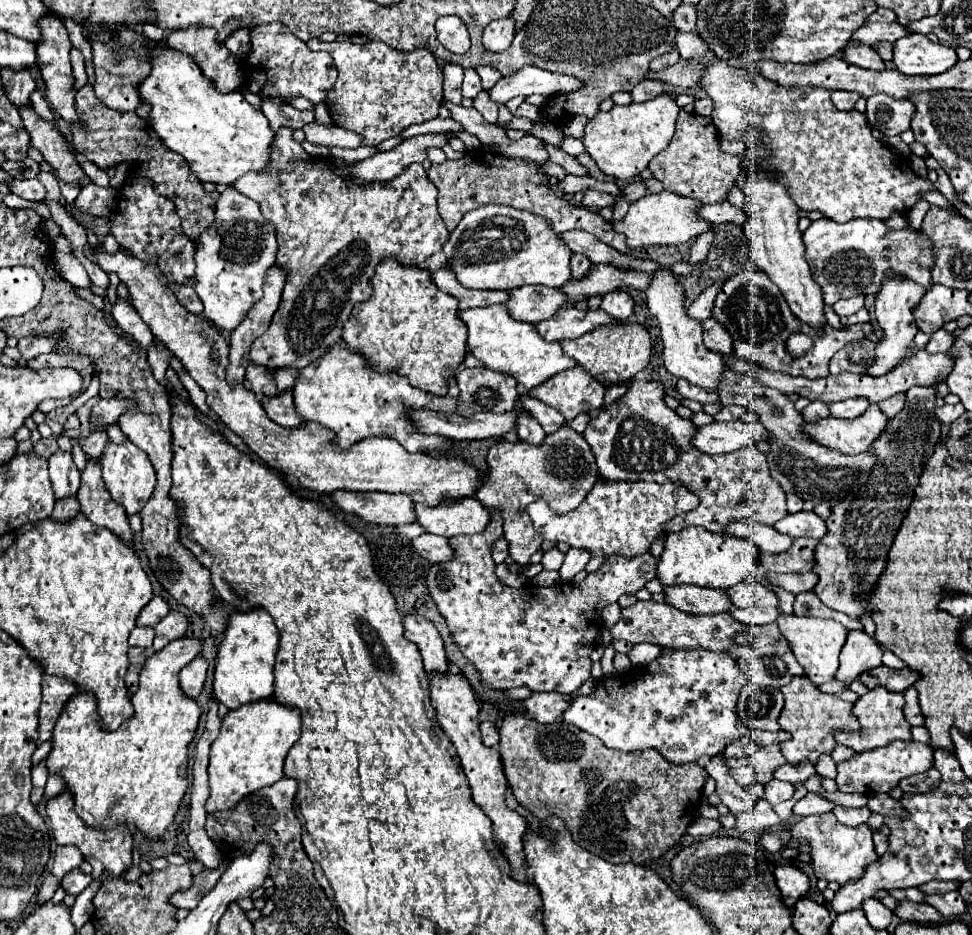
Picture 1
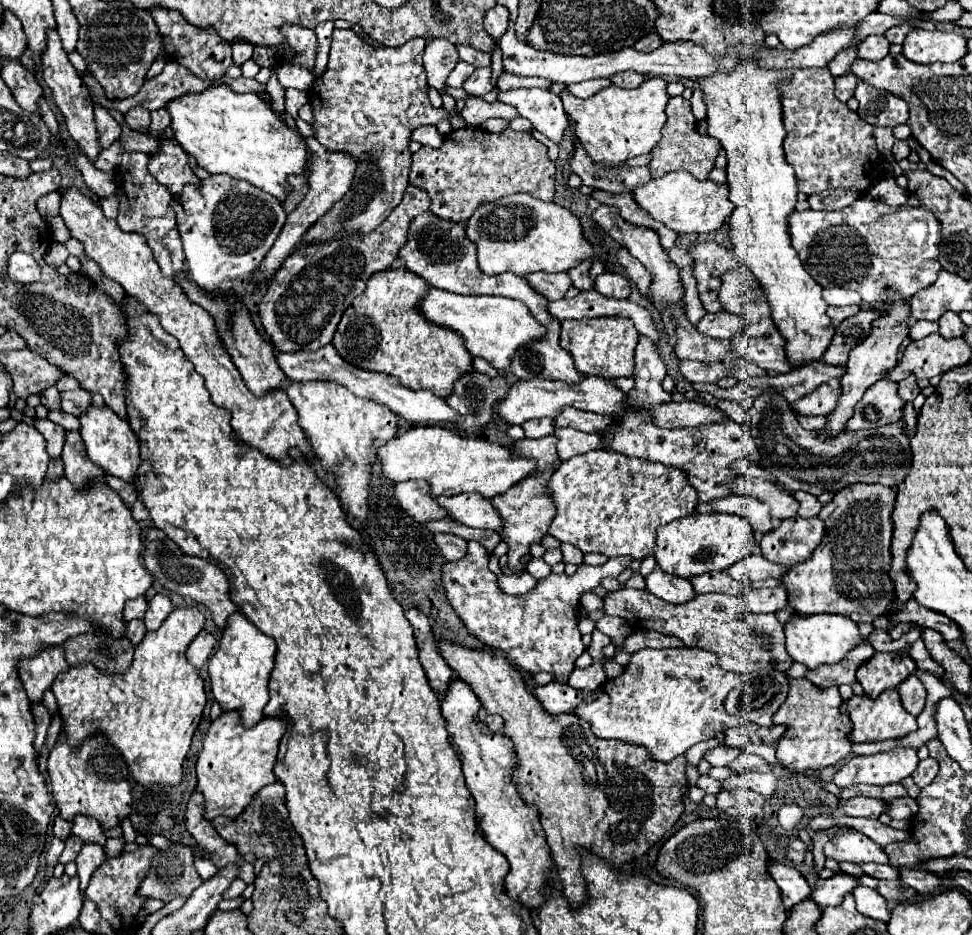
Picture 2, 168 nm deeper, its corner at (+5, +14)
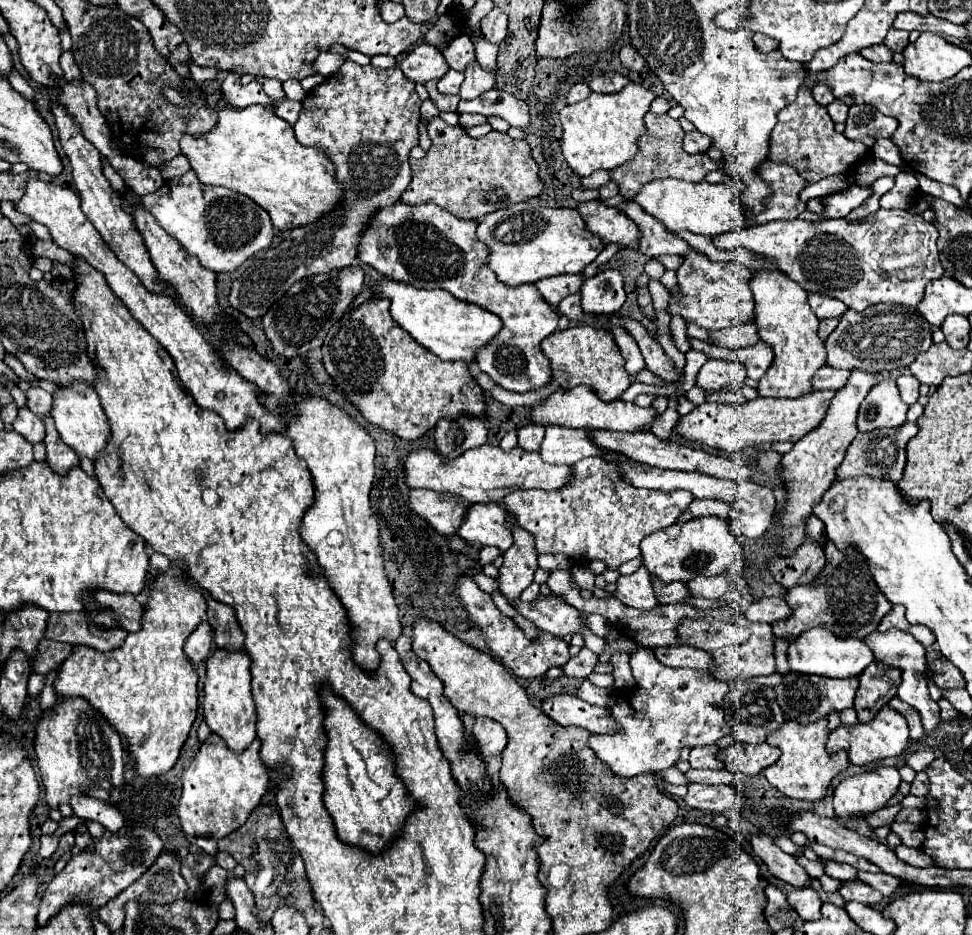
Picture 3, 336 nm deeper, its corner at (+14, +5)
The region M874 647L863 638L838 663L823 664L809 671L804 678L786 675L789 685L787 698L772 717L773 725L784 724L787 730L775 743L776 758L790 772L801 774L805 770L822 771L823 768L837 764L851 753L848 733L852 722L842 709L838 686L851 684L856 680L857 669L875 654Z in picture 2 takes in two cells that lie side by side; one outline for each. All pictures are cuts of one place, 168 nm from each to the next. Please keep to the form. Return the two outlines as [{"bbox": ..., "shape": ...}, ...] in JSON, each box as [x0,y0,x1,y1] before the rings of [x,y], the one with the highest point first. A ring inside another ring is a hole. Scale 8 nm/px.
[{"bbox":[806,638,875,688],"shape":[[[863,638],[838,663],[823,664],[809,671],[806,679],[819,688],[851,684],[856,680],[857,669],[875,654],[874,647]]]},{"bbox":[772,675,852,774],"shape":[[[786,675],[789,685],[787,698],[772,717],[773,725],[784,724],[787,730],[775,743],[776,758],[790,772],[801,774],[805,770],[822,771],[823,768],[837,764],[851,753],[848,733],[852,722],[844,713],[839,687],[819,688],[804,678]]]}]

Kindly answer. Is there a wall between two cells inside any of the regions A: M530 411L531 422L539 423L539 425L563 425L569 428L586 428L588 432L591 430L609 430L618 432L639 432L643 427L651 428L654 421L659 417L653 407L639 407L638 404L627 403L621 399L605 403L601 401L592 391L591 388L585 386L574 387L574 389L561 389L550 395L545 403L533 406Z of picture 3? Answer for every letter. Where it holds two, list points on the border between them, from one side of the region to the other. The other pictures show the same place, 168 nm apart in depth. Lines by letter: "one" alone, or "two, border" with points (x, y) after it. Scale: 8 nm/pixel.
A: one

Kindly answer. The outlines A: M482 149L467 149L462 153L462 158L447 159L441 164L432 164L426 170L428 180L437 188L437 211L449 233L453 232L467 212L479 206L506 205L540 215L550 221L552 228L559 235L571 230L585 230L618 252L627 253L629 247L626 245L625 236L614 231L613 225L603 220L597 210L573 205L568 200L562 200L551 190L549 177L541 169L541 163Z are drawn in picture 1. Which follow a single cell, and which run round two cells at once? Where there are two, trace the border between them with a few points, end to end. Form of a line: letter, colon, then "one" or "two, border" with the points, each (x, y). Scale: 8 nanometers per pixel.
A: one

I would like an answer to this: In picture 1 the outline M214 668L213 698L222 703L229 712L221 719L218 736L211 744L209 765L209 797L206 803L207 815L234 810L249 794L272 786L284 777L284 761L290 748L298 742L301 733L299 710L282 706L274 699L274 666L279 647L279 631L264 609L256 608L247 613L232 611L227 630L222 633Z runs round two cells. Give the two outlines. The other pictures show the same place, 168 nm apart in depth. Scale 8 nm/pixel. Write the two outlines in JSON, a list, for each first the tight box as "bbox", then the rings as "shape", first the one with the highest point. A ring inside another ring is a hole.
[{"bbox":[213,609,279,711],"shape":[[[264,609],[247,613],[232,611],[227,630],[222,633],[214,668],[213,698],[229,711],[243,704],[274,699],[274,666],[279,647],[279,631]]]},{"bbox":[207,699,301,815],"shape":[[[276,699],[243,704],[221,719],[218,736],[211,744],[209,765],[209,797],[207,815],[234,810],[249,794],[272,786],[284,777],[284,761],[301,733],[299,710],[282,706]]]}]

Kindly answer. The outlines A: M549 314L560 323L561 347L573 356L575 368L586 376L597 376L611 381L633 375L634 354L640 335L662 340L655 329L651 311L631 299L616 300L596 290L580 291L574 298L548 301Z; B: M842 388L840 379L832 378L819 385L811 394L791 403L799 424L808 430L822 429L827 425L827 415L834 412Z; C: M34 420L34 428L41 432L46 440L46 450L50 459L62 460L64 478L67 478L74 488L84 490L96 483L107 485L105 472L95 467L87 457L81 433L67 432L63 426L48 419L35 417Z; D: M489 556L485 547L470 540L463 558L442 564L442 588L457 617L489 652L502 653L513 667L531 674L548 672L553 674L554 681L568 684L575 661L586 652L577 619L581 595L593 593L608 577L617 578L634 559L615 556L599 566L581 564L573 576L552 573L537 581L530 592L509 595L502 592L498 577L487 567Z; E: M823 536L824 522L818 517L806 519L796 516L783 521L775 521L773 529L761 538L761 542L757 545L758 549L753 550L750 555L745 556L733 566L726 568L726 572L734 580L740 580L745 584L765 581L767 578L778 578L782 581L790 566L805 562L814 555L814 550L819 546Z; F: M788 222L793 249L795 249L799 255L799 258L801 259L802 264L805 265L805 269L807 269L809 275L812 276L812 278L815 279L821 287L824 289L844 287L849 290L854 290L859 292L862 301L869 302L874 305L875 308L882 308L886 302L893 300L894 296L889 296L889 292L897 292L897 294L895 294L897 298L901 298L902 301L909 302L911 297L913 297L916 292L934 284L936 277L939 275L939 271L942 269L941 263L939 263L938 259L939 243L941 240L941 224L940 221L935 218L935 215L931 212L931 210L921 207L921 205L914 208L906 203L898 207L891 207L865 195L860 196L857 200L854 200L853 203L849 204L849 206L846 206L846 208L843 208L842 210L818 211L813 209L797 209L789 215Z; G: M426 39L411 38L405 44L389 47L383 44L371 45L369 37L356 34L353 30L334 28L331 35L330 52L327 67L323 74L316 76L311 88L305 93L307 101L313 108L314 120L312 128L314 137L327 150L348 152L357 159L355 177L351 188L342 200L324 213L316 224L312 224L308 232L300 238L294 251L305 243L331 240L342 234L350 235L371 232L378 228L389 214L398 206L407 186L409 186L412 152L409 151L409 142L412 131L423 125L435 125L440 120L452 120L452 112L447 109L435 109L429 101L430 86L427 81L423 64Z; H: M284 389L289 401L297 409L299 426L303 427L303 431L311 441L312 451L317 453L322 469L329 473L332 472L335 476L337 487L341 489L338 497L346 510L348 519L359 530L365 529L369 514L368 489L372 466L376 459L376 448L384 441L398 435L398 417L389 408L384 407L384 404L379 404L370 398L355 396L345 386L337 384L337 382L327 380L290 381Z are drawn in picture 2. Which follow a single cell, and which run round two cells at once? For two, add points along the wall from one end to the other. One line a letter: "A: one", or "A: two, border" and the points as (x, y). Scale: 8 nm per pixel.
A: two, border (560, 323), (563, 320), (574, 320), (583, 317), (624, 316), (632, 321), (639, 335)
B: two, border (797, 415), (802, 413), (805, 415), (822, 414), (826, 416)
C: two, border (67, 432), (62, 446), (60, 459)
D: one
E: two, border (758, 549), (769, 560), (785, 565), (788, 568)
F: one
G: one
H: one

